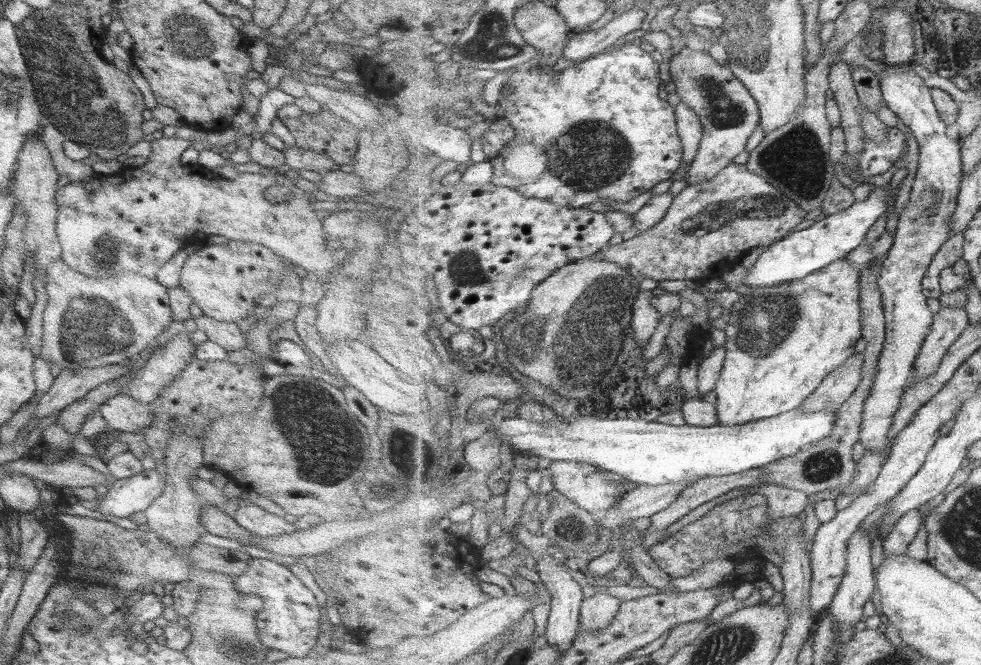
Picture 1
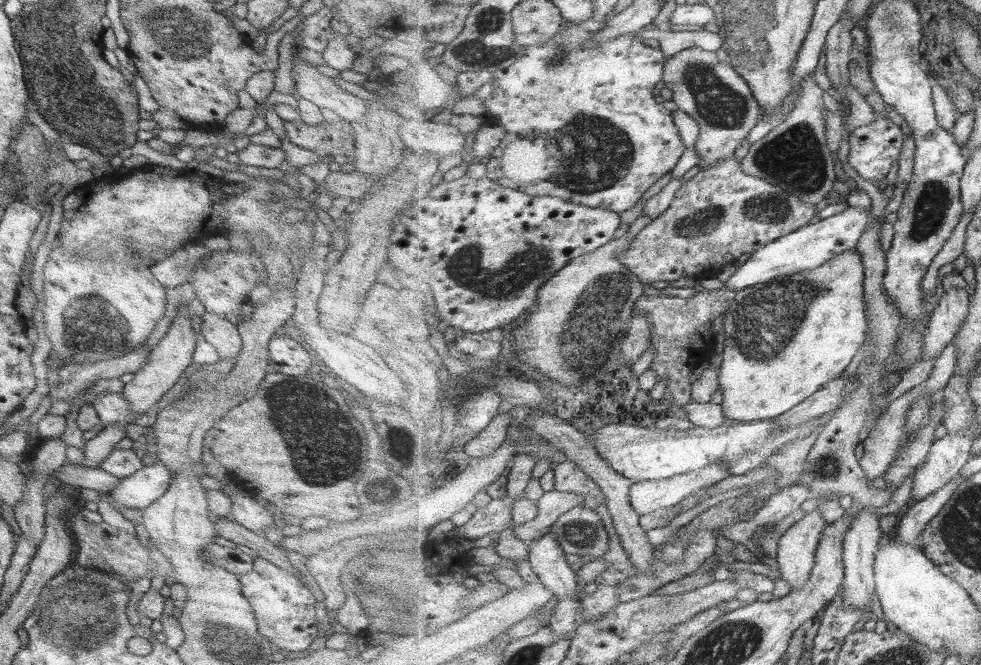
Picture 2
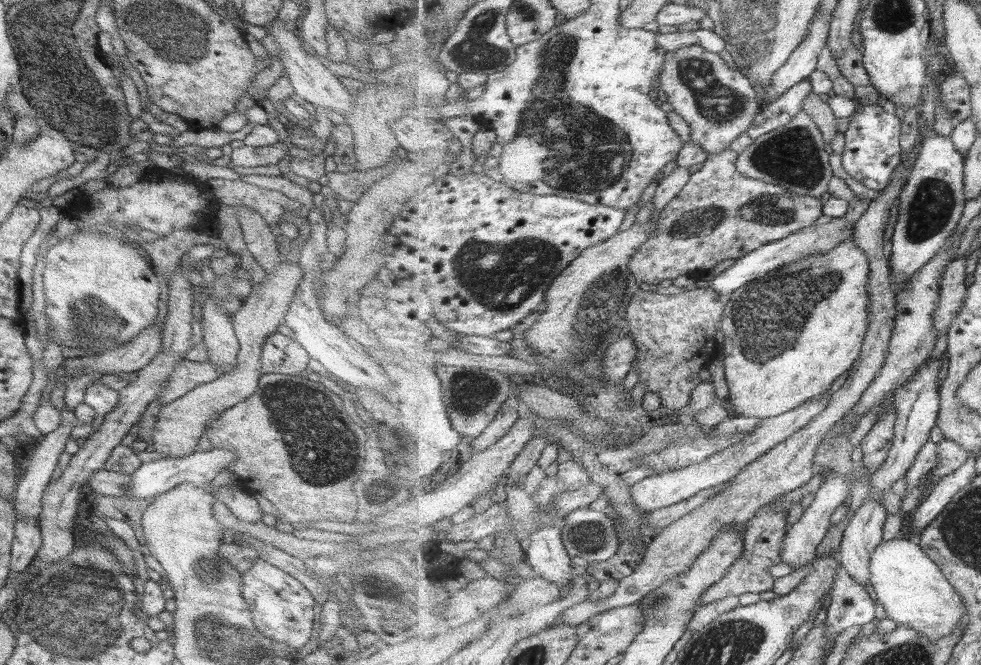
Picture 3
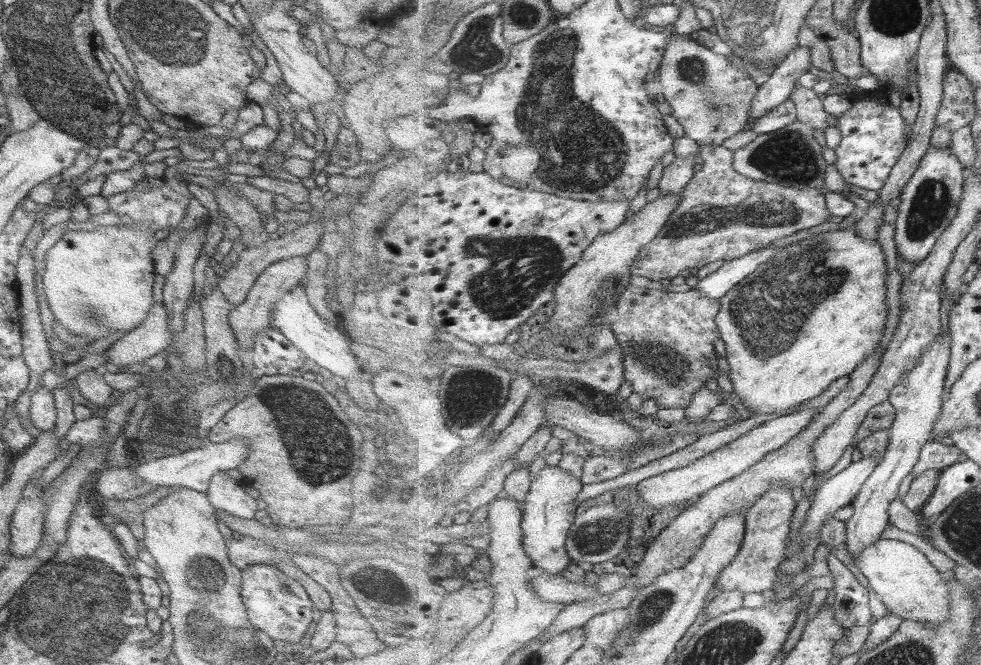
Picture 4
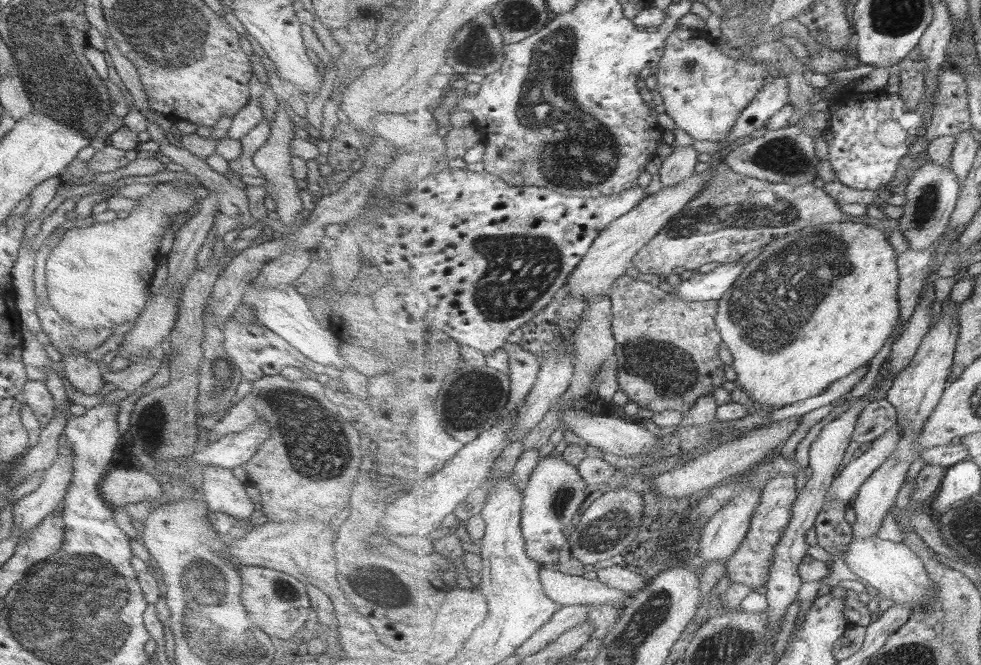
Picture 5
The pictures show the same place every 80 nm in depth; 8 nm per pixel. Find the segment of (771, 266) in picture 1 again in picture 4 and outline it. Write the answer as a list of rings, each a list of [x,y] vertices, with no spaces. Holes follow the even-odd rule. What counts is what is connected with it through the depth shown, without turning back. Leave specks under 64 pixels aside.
[[[781,246],[766,247],[741,259],[727,261],[715,272],[698,280],[693,288],[701,291],[705,296],[722,299],[727,293],[736,291],[740,282],[749,278],[762,264],[767,264],[775,258],[777,249],[781,248]]]

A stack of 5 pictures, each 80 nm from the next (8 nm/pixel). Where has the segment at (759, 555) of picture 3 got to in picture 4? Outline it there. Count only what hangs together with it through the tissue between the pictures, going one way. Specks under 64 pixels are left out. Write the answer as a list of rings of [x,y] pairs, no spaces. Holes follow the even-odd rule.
[[[778,486],[762,496],[746,514],[746,533],[737,558],[718,577],[717,589],[741,591],[745,595],[772,590],[778,578],[779,564],[785,562],[792,520],[796,511],[791,489]]]

